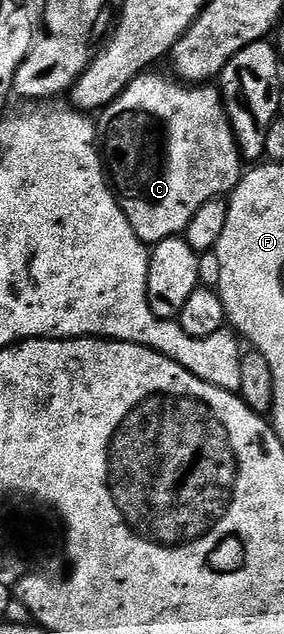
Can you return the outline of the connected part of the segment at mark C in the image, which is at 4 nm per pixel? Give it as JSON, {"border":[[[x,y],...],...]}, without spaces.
{"border":[[[153,71],[146,72],[136,77],[103,110],[106,127],[121,129],[109,149],[109,157],[113,160],[113,167],[109,169],[111,181],[131,227],[146,243],[180,234],[203,203],[232,193],[243,176],[243,158],[220,88],[209,83],[182,83],[169,77],[156,77]]]}

